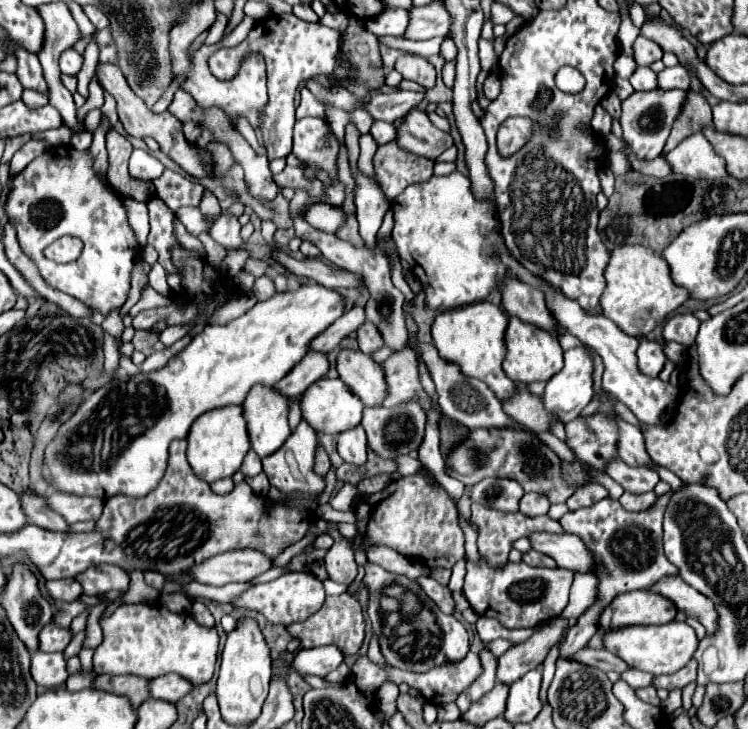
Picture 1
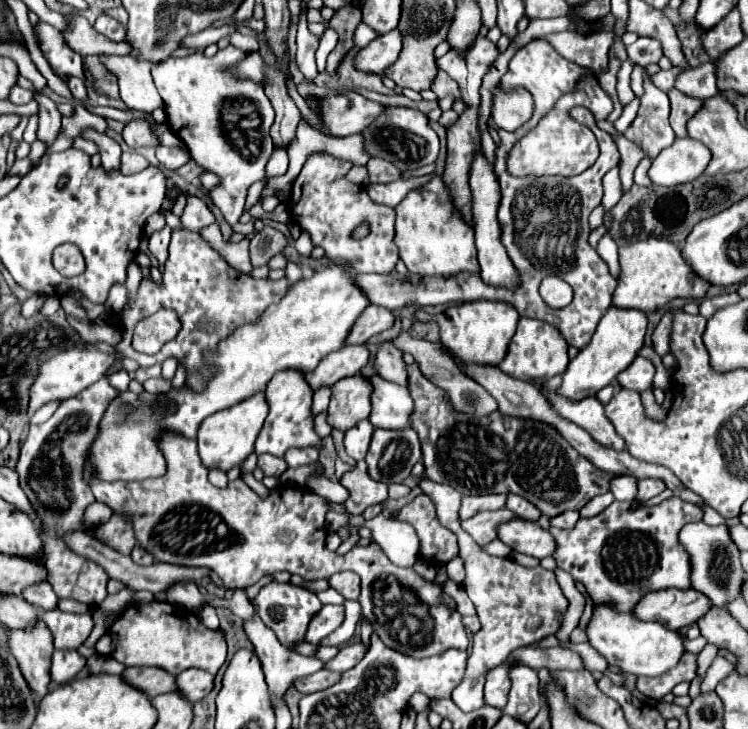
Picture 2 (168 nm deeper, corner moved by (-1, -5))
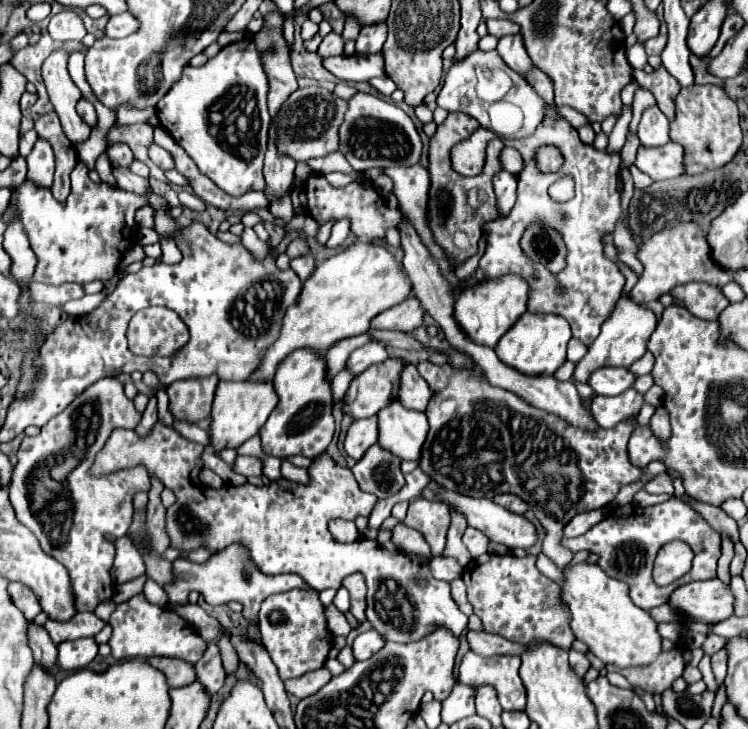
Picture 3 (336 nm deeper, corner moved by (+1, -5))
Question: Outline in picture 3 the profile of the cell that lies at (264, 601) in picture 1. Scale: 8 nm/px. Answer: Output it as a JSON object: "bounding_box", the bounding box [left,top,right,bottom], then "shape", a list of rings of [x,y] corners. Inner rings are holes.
{"bounding_box":[259,590,331,680],"shape":[[[289,590],[281,594],[271,594],[259,612],[259,632],[265,650],[271,654],[281,680],[299,678],[305,672],[319,670],[331,648],[331,634],[327,632],[323,604],[319,602],[319,592],[311,590]]]}

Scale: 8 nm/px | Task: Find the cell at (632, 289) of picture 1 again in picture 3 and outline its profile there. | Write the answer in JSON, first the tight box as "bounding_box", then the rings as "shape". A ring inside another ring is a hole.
{"bounding_box":[629,222,731,304],"shape":[[[689,222],[653,234],[649,240],[637,246],[637,258],[643,264],[643,272],[629,294],[635,304],[647,304],[651,300],[657,300],[663,294],[669,294],[673,288],[689,282],[705,282],[721,288],[731,280],[731,276],[719,266],[715,266],[715,262],[711,260],[705,232]]]}

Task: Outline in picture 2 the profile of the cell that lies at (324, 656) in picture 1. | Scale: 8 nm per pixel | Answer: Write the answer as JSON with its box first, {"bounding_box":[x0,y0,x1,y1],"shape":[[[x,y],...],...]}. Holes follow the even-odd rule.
{"bounding_box":[325,642,367,672],"shape":[[[357,642],[357,644],[347,644],[339,650],[339,654],[327,662],[325,668],[329,670],[335,670],[335,672],[345,672],[349,668],[353,668],[365,654],[367,654],[367,644],[363,642]]]}

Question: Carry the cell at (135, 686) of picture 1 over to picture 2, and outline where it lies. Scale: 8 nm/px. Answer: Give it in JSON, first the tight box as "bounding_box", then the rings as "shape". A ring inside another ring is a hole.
{"bounding_box":[123,666,177,696],"shape":[[[149,666],[127,668],[123,672],[123,678],[129,684],[137,686],[139,690],[147,692],[149,696],[167,694],[171,690],[177,690],[177,678],[175,678],[175,674],[169,674],[167,670],[161,670],[161,668],[149,668]]]}

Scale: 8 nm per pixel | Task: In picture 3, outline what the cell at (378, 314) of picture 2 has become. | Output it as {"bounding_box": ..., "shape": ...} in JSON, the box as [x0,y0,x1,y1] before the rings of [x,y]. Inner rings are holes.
{"bounding_box":[371,298,421,332],"shape":[[[409,298],[401,304],[395,304],[383,310],[379,316],[371,320],[371,330],[399,330],[411,332],[421,326],[421,304],[417,298]]]}

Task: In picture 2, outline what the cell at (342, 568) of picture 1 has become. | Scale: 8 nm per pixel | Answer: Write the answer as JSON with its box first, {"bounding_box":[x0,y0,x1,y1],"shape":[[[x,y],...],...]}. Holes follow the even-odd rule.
{"bounding_box":[329,572,361,600],"shape":[[[353,572],[333,574],[333,576],[329,578],[329,584],[331,584],[331,588],[335,588],[345,600],[359,600],[361,586],[359,586],[359,576],[357,576],[357,574],[353,574]]]}

